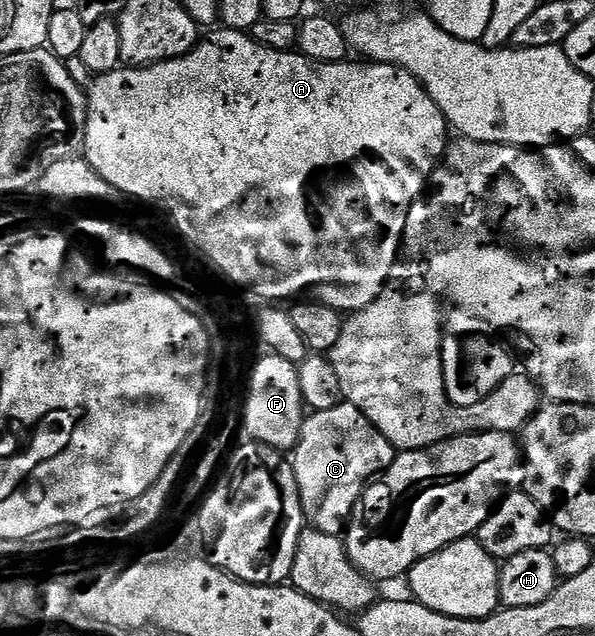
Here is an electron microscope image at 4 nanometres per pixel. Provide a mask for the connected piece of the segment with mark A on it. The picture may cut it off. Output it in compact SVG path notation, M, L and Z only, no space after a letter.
M225 27L219 28L210 37L210 41L203 40L194 46L191 53L184 54L183 57L169 57L167 61L157 61L154 65L143 65L141 67L119 67L113 69L111 73L99 73L93 78L94 86L88 89L88 108L86 110L86 143L84 146L84 156L86 162L90 164L98 174L108 182L119 186L120 190L127 196L134 196L137 199L144 199L148 195L156 195L162 203L172 201L178 205L174 209L174 221L181 229L182 233L198 244L209 245L215 258L225 265L231 275L236 275L238 281L251 281L254 289L258 289L263 298L269 299L274 303L282 303L289 293L315 293L317 300L323 305L337 309L346 315L353 315L359 309L368 307L380 295L380 291L390 282L390 272L392 267L398 261L398 255L402 251L402 236L404 227L408 223L408 211L414 206L415 201L419 200L427 192L428 182L435 169L438 168L443 157L446 156L448 140L448 126L446 117L436 107L432 95L428 95L425 87L419 83L414 76L406 69L400 69L396 65L380 65L377 63L362 63L366 65L357 65L353 59L345 61L312 61L308 57L303 57L301 52L287 51L285 49L273 49L267 45L262 45L254 40L249 32L241 33L235 29Z

